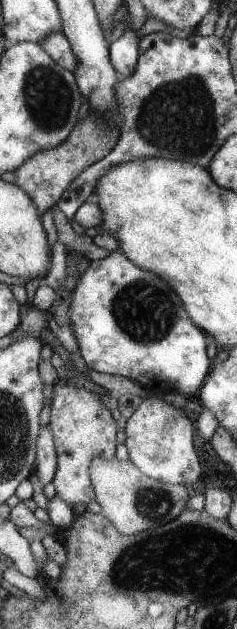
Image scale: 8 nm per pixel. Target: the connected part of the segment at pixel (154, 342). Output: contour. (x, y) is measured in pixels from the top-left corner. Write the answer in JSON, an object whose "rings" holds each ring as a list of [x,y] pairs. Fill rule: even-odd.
{"rings":[[[118,250],[110,251],[102,260],[92,259],[89,262],[71,291],[68,318],[82,362],[90,370],[125,377],[138,382],[140,387],[152,388],[154,392],[170,388],[171,392],[185,398],[194,394],[202,386],[202,380],[207,379],[210,360],[206,356],[203,331],[190,322],[180,298],[162,278],[140,270]]]}

